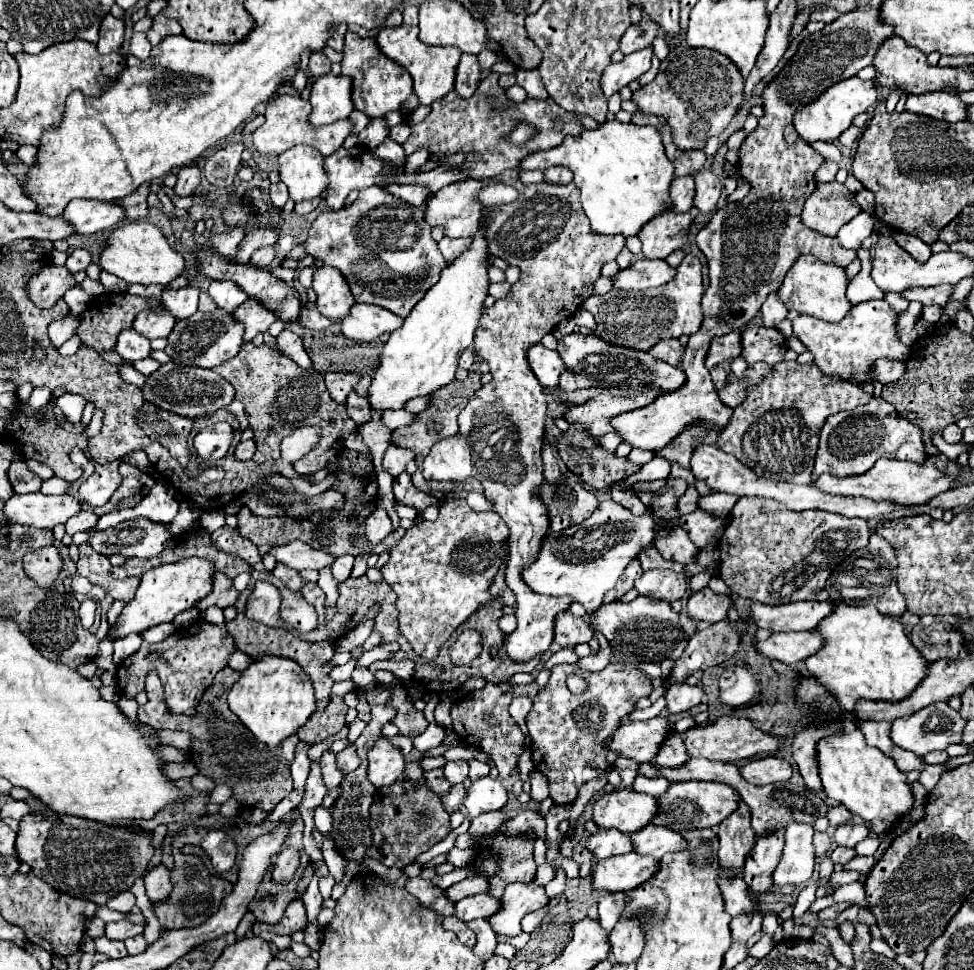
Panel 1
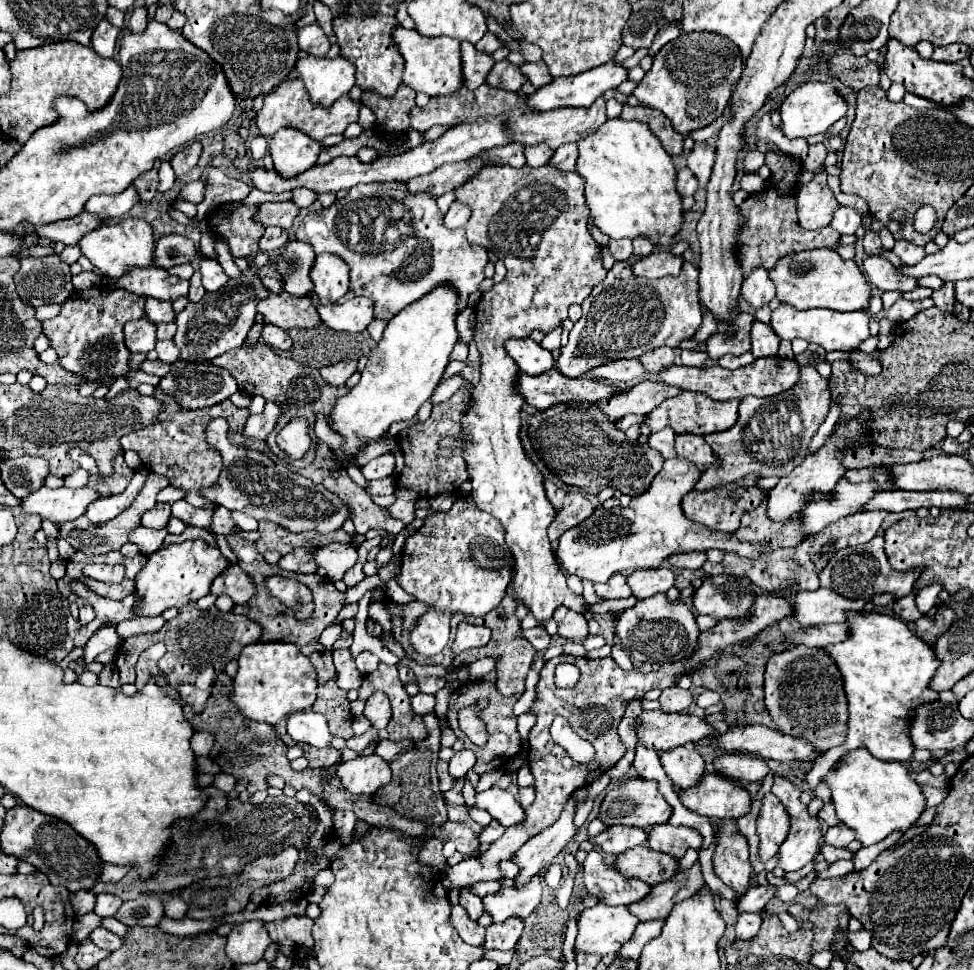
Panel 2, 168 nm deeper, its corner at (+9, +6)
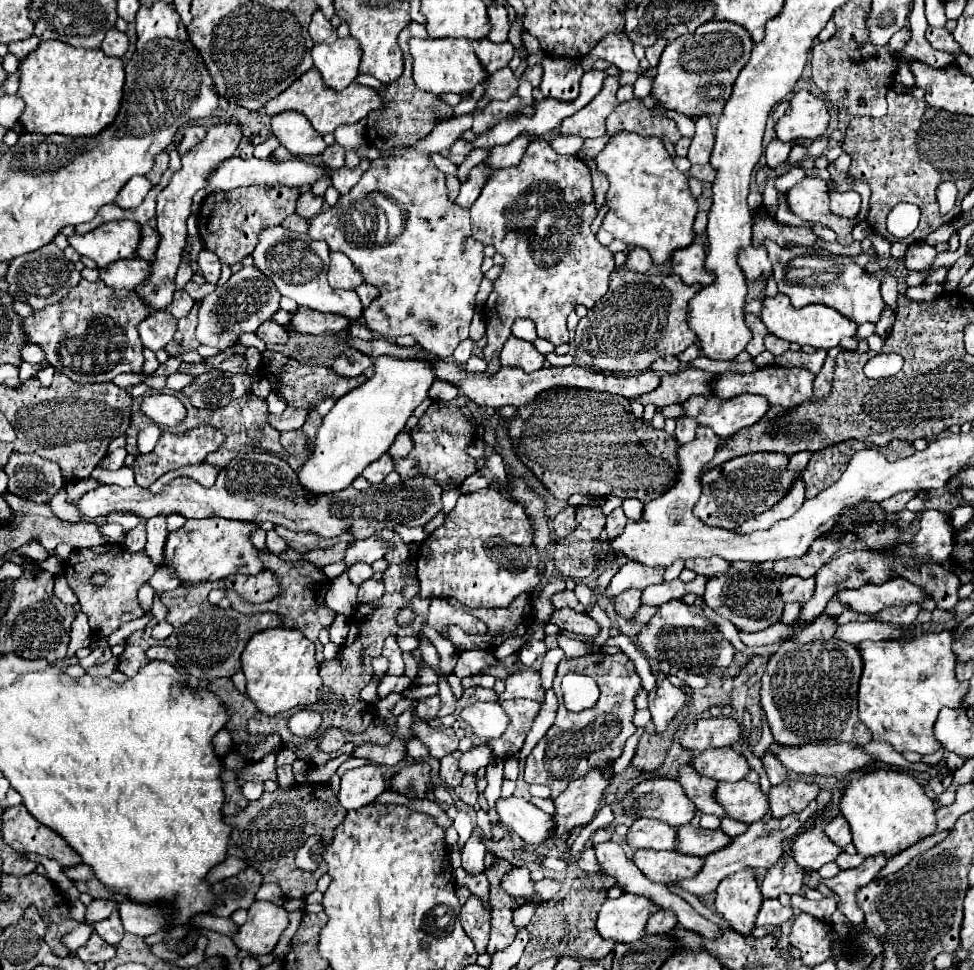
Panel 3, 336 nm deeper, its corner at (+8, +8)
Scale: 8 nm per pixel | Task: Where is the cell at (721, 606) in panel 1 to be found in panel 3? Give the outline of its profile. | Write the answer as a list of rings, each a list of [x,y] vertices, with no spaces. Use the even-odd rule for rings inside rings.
[[[737,570],[733,574],[711,578],[707,582],[707,590],[703,598],[709,608],[713,608],[719,616],[733,622],[741,632],[759,632],[769,628],[771,624],[781,620],[785,606],[779,594],[779,580],[761,570],[749,570],[749,572]]]

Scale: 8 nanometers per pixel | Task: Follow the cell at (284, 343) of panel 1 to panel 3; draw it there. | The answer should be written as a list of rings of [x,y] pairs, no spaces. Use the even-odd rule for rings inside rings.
[[[273,320],[263,322],[263,324],[257,328],[255,334],[257,334],[267,346],[269,346],[269,344],[283,344],[283,342],[287,340],[287,328],[281,326],[281,324],[277,324],[277,322],[273,322]]]

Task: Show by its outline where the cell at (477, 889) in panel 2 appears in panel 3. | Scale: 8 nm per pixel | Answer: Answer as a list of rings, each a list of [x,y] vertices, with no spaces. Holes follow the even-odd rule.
[[[513,868],[509,872],[509,876],[503,878],[503,890],[517,898],[535,898],[535,890],[533,890],[533,880],[527,868]]]

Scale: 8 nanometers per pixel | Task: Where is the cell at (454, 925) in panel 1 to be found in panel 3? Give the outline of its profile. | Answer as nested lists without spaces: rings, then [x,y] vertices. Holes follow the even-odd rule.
[[[475,894],[463,904],[459,914],[465,934],[473,940],[477,954],[483,954],[488,946],[491,929],[491,909],[489,901],[479,900]]]

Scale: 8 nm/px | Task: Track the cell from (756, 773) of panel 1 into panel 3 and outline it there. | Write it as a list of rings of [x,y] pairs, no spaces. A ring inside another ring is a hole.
[[[713,748],[705,750],[689,760],[689,764],[703,776],[717,782],[737,782],[743,780],[749,772],[747,760],[731,748]]]

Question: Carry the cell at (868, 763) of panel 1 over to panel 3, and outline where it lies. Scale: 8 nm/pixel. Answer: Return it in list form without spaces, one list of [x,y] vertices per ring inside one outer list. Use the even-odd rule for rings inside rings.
[[[875,770],[875,772],[869,772],[869,774],[849,782],[849,786],[847,786],[847,790],[841,798],[841,814],[851,826],[853,844],[855,844],[857,852],[865,858],[873,858],[873,856],[879,856],[879,854],[883,854],[887,858],[895,856],[895,854],[907,850],[909,846],[917,844],[919,840],[935,834],[935,828],[937,828],[933,800],[913,780],[911,774],[895,772],[895,770]]]

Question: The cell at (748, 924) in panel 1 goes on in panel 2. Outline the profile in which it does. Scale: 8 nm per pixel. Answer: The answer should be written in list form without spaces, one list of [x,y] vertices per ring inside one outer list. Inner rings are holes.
[[[772,886],[748,888],[748,892],[744,892],[744,896],[740,896],[740,900],[736,902],[736,910],[738,912],[760,912],[764,904],[774,896],[776,896],[776,890]]]

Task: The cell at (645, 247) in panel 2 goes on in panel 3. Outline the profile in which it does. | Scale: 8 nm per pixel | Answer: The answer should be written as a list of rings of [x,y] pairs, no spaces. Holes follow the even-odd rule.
[[[633,248],[633,250],[629,252],[629,256],[627,256],[627,270],[645,274],[651,266],[653,266],[653,262],[651,262],[651,256],[649,256],[647,250],[643,250],[643,248]]]

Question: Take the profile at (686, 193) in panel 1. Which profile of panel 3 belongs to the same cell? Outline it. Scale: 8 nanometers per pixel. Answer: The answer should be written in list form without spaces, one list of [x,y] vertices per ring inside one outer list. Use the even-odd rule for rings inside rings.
[[[705,164],[705,166],[691,166],[689,174],[703,180],[703,182],[713,182],[713,178],[717,176],[717,170],[713,170],[713,166]]]

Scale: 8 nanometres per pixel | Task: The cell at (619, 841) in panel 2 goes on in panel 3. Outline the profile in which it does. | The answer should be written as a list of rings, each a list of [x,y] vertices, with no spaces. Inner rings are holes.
[[[641,818],[629,828],[627,842],[633,848],[677,850],[677,828],[659,820]]]

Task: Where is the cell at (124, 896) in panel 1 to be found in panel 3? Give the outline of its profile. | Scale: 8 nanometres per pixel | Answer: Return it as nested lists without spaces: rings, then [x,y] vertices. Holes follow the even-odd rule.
[[[93,900],[89,906],[87,906],[87,912],[85,912],[85,924],[93,926],[105,918],[109,918],[109,914],[113,912],[117,904],[115,902],[109,902],[109,900]]]

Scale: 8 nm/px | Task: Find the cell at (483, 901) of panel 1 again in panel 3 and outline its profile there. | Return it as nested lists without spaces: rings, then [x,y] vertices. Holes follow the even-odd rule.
[[[544,878],[535,882],[535,892],[537,897],[525,899],[525,902],[535,902],[540,904],[543,901],[552,899],[559,892],[561,885],[554,879]]]

